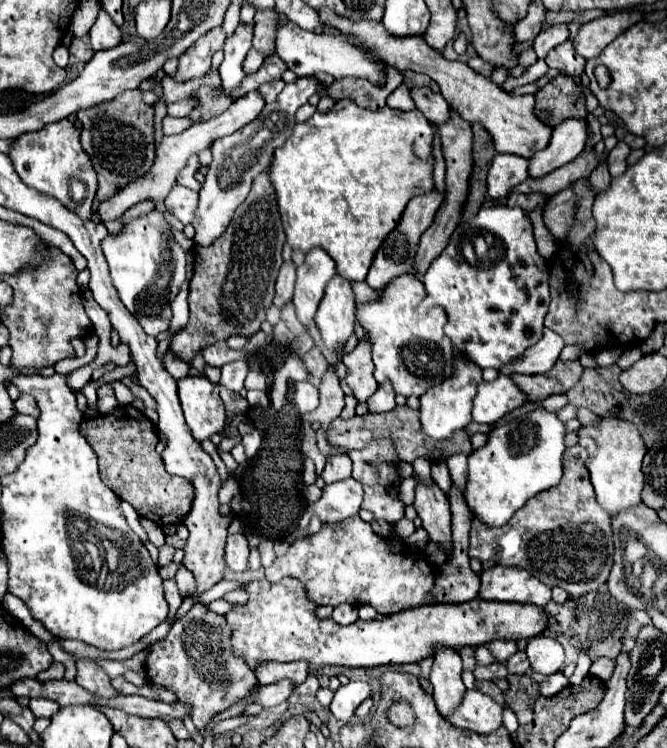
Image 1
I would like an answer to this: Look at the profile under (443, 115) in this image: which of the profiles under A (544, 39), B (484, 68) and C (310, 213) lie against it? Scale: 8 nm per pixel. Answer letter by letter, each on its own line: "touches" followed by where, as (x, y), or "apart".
A: apart
B: apart
C: touches (423, 115)

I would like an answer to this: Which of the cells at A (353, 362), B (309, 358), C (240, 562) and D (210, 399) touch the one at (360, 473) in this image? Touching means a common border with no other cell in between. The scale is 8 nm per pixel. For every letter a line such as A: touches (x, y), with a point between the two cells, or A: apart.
A: apart
B: apart
C: apart
D: apart

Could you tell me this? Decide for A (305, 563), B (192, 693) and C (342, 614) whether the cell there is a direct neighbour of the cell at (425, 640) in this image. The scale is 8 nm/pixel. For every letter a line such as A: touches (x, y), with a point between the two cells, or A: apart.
A: touches (297, 579)
B: touches (231, 646)
C: touches (343, 624)

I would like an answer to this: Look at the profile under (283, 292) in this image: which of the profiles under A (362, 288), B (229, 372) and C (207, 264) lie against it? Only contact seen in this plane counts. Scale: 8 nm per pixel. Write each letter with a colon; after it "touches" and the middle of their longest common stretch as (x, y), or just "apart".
A: apart
B: apart
C: touches (275, 282)

